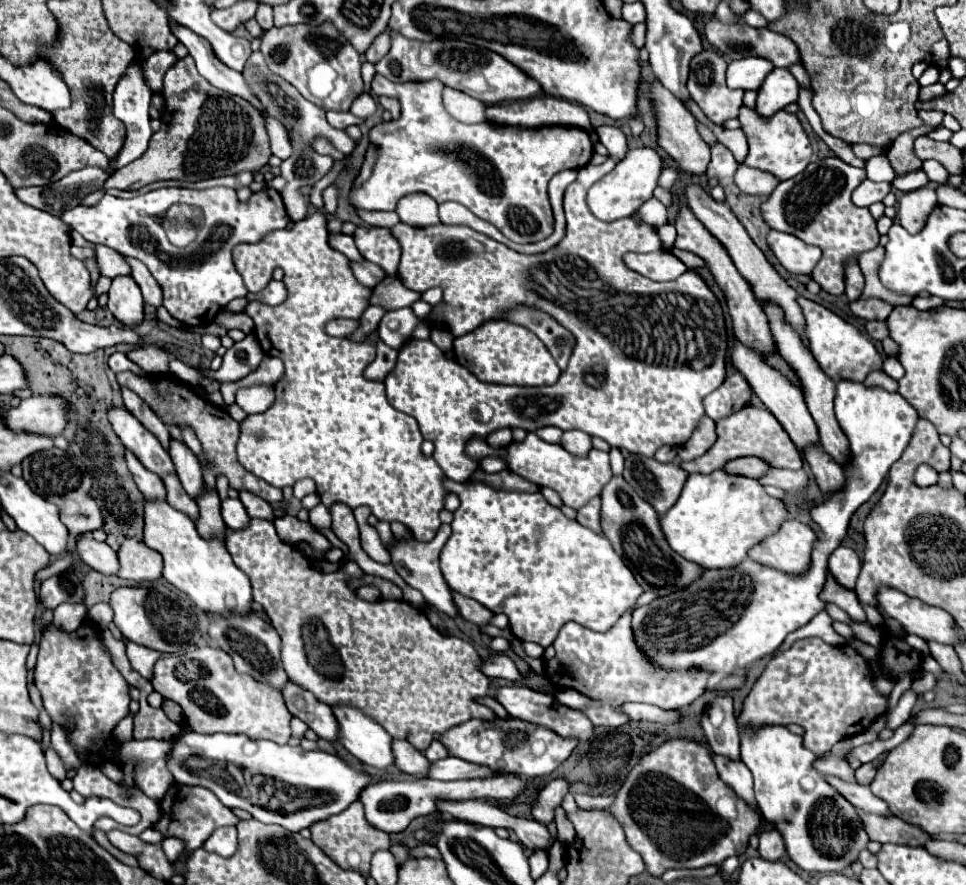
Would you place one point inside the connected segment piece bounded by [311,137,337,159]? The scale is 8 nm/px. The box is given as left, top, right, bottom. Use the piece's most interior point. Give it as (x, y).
(322, 146)

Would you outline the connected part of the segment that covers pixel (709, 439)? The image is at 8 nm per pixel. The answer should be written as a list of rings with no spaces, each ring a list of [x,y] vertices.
[[[707,415],[699,421],[699,427],[695,427],[693,435],[689,437],[689,443],[681,445],[679,449],[679,455],[687,458],[696,458],[705,454],[705,451],[715,443],[715,423],[713,419],[709,419]]]

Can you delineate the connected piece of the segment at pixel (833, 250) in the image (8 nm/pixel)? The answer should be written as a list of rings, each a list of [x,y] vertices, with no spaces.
[[[827,157],[807,165],[801,175],[781,181],[761,207],[761,215],[771,229],[797,235],[801,241],[811,243],[823,251],[819,263],[811,273],[811,279],[831,295],[845,293],[845,261],[877,247],[879,243],[875,219],[867,209],[859,209],[851,201],[853,189],[863,179],[865,169],[851,167],[839,157]]]

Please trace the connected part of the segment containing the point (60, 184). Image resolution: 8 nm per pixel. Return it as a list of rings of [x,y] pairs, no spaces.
[[[85,167],[71,171],[61,181],[55,181],[51,185],[25,187],[17,189],[15,193],[23,203],[61,217],[61,213],[65,213],[69,207],[77,207],[89,193],[101,191],[107,179],[109,173],[101,167]]]

